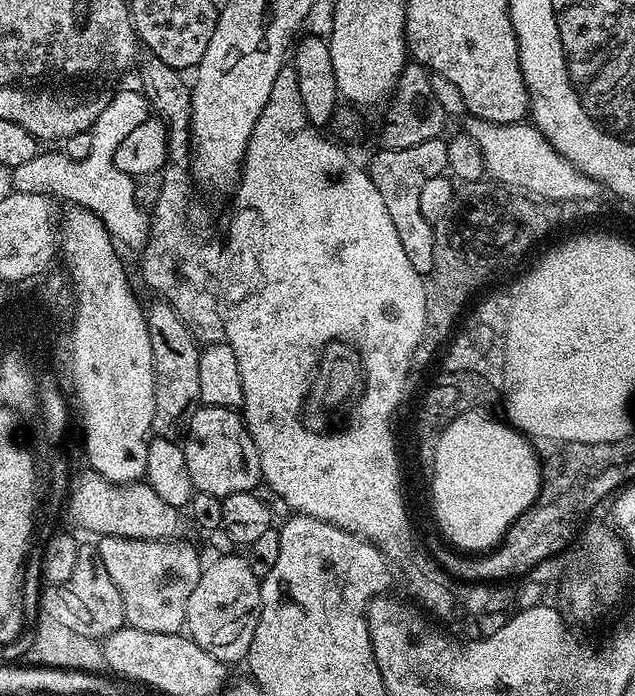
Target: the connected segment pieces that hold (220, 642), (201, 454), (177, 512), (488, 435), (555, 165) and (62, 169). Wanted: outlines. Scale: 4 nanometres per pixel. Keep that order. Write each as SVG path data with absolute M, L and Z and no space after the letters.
M243 555L220 556L212 565L209 563L198 578L198 586L194 586L194 594L190 594L190 602L186 602L184 623L187 635L214 658L225 662L243 661L250 650L250 642L254 638L254 630L260 617L260 582L261 577L254 574Z
M197 407L182 433L182 447L186 470L190 470L195 491L223 498L261 487L258 450L254 446L254 438L248 433L243 415L237 409Z
M88 470L85 471L85 476L81 478L80 481L78 479L71 485L70 495L66 501L66 508L69 512L72 511L72 516L77 520L78 523L81 524L82 527L85 528L88 532L93 532L96 538L102 536L117 536L118 538L134 538L135 540L170 540L181 535L180 532L180 516L182 520L182 512L181 509L175 508L174 506L169 506L167 502L165 502L162 498L158 498L158 494L154 494L154 490L150 490L150 486L146 482L137 482L134 484L115 484L114 482L110 482L106 478L102 478L99 473Z
M464 416L464 419L456 421L452 428L445 433L444 439L440 444L439 456L437 456L437 474L436 474L436 508L440 515L440 522L443 524L444 531L448 532L448 537L451 537L456 544L457 549L463 545L468 545L469 549L475 549L478 553L483 553L485 550L491 550L499 544L500 539L506 534L506 530L518 519L523 512L536 500L536 495L540 489L540 459L536 457L536 451L532 448L528 441L528 437L521 434L517 429L510 427L504 431L504 428L495 426L484 417L480 416Z
M475 118L467 122L466 133L477 143L484 159L485 173L495 183L549 202L596 200L602 192L601 185L562 158L562 154L536 129L535 124L499 124Z
M122 90L101 107L89 132L91 134L90 154L84 159L71 160L61 151L39 151L29 162L11 169L11 189L20 193L42 193L62 197L77 207L88 208L95 213L114 240L136 250L143 249L149 236L151 217L138 204L135 179L122 172L114 164L114 152L130 130L148 118L150 105L139 90Z

